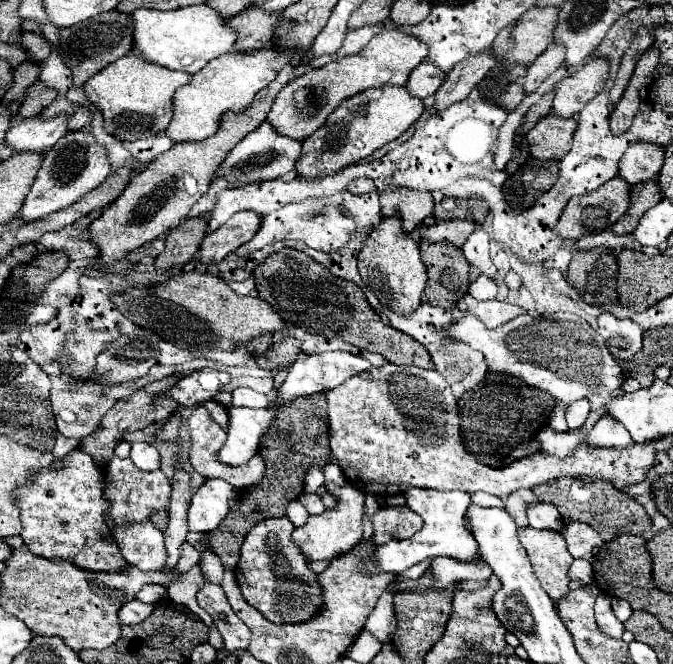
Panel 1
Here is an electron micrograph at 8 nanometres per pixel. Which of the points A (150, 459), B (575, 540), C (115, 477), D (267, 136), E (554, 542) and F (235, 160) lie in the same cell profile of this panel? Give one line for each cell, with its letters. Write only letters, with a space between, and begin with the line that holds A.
A
B
C
D F
E

